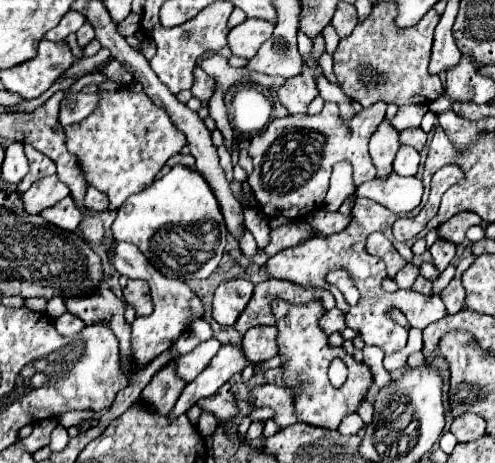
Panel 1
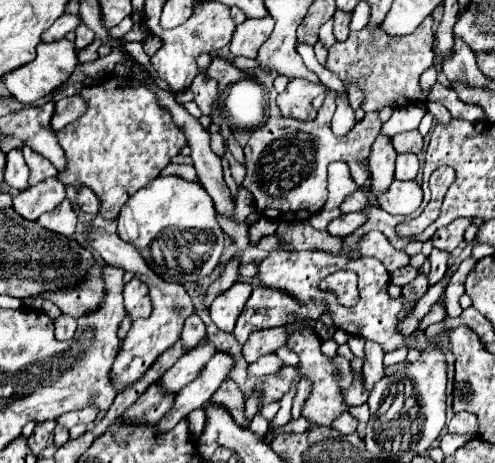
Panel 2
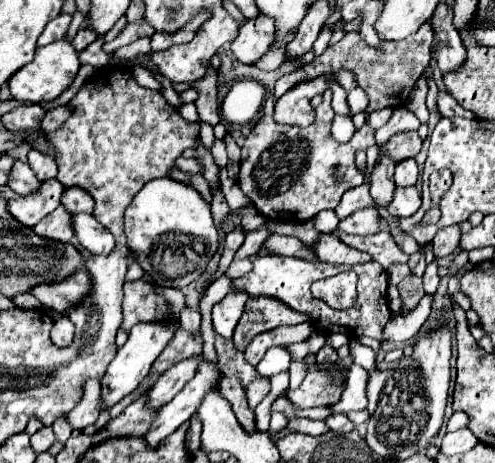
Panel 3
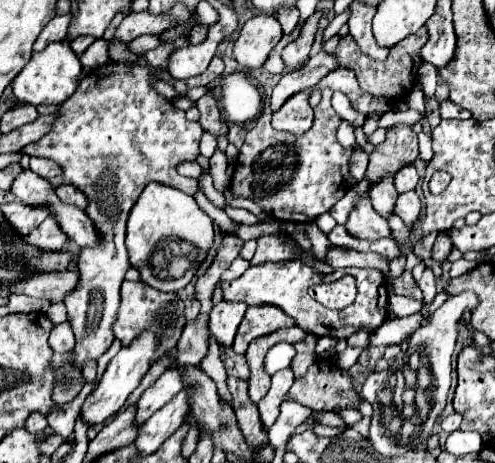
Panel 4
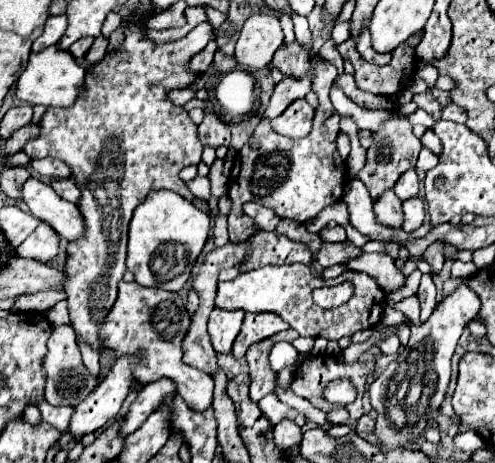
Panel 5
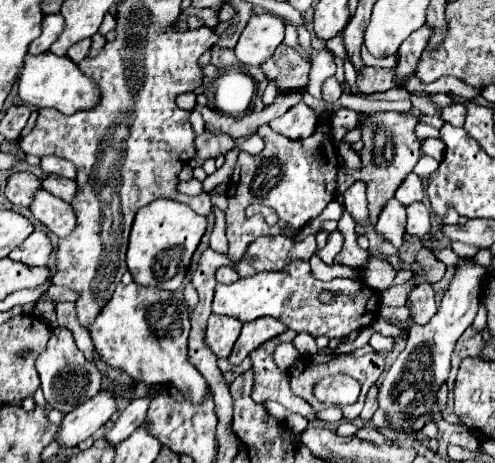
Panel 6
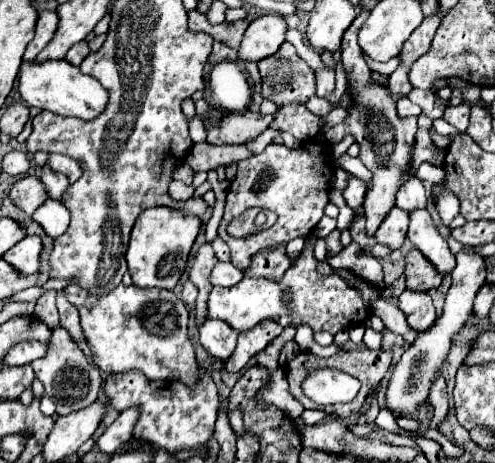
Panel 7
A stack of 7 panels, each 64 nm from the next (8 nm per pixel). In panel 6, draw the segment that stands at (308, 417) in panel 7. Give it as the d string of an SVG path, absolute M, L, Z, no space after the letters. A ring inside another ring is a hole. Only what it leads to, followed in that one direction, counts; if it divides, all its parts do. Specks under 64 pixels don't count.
M330 406L330 408L322 410L322 412L318 412L318 418L324 420L328 426L336 426L336 424L340 424L344 420L344 414L342 414L342 410L338 406Z

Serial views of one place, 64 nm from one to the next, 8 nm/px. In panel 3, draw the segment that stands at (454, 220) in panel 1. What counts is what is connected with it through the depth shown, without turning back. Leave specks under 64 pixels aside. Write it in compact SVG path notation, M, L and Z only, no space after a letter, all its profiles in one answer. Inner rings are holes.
M454 224L454 226L446 226L446 228L440 228L432 240L432 250L434 250L434 256L448 256L452 254L458 246L460 246L460 224Z

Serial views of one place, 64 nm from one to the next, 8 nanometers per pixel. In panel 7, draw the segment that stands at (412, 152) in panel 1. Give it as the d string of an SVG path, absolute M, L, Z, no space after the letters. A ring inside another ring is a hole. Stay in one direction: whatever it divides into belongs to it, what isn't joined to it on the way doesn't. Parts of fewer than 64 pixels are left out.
M410 176L398 190L396 194L396 206L410 212L414 208L426 208L426 192L422 186L422 180L416 176Z

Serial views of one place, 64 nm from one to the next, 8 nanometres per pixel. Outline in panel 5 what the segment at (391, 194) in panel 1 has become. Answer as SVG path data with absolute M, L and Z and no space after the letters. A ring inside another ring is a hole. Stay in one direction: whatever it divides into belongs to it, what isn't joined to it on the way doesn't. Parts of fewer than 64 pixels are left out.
M414 198L414 200L404 200L402 202L402 210L404 210L404 224L402 224L402 230L404 232L412 232L416 230L422 220L424 220L424 204L420 198Z

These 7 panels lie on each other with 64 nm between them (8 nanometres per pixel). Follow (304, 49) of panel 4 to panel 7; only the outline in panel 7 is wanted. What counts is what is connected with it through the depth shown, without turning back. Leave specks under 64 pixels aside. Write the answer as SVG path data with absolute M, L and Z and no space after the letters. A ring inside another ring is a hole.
M286 42L280 46L280 50L274 56L260 60L258 68L262 74L262 96L274 100L278 106L292 102L306 102L316 92L316 80L312 68L300 56L296 56L296 50L292 50L292 46Z

